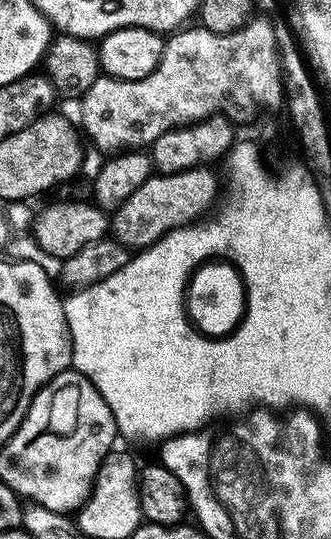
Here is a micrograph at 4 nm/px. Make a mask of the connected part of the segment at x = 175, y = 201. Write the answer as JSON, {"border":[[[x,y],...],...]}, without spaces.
{"border":[[[208,168],[191,169],[188,173],[162,173],[151,175],[112,214],[111,233],[130,251],[144,251],[164,237],[170,229],[194,220],[211,199],[215,181]]]}

